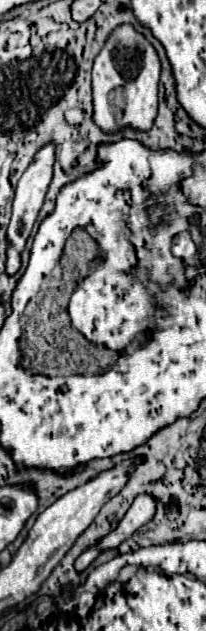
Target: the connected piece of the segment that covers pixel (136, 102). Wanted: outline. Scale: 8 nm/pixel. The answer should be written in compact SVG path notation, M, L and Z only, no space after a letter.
M120 24L110 32L104 48L94 60L92 90L94 90L94 122L104 132L116 132L130 124L138 130L150 130L158 110L158 82L162 64L156 48L134 30L132 24Z

